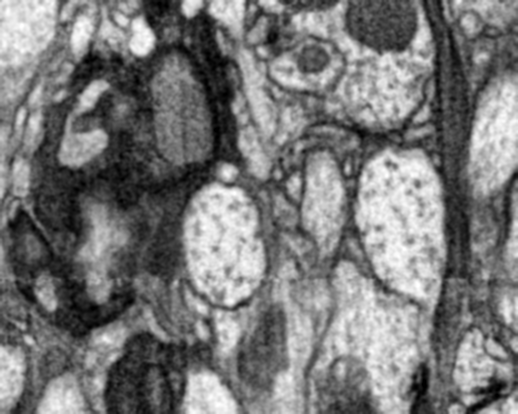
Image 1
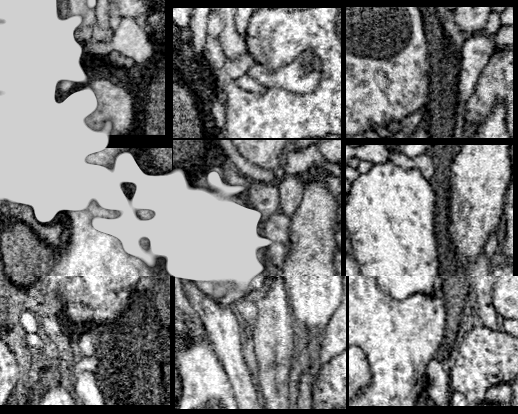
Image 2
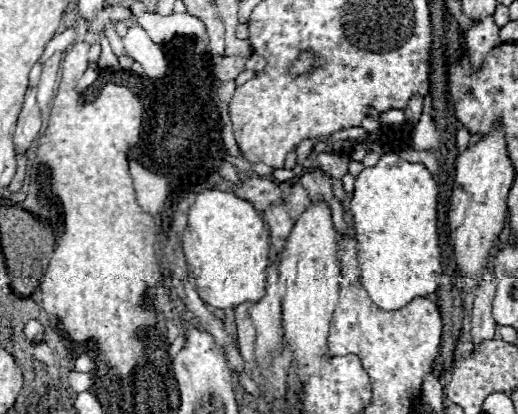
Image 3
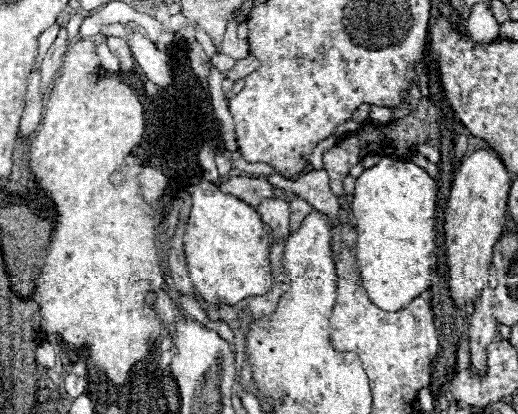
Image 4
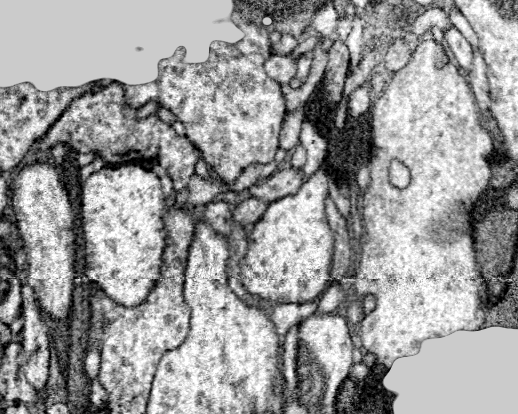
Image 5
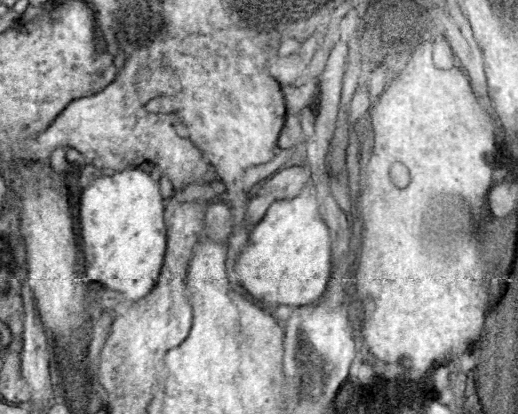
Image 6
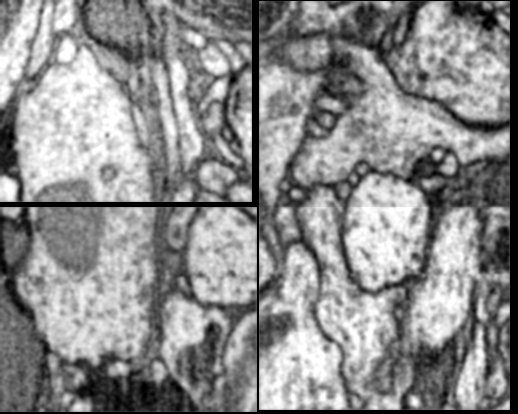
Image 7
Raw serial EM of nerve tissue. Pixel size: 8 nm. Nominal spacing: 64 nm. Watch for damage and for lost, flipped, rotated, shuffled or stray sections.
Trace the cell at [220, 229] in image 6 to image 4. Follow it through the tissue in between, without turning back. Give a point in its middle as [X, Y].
[300, 208]

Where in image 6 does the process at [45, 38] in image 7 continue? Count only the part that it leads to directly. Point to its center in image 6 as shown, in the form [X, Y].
[473, 64]

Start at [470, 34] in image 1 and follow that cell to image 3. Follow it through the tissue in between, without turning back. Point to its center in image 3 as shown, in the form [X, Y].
[478, 4]

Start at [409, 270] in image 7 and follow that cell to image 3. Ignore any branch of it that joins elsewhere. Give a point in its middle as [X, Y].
[395, 205]

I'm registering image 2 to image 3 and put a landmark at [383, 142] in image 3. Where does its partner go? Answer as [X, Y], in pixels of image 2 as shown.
[377, 149]

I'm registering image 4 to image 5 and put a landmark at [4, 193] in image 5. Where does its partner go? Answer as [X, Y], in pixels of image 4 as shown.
[513, 193]

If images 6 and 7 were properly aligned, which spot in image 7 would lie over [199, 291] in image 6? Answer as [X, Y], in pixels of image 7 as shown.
[310, 286]

